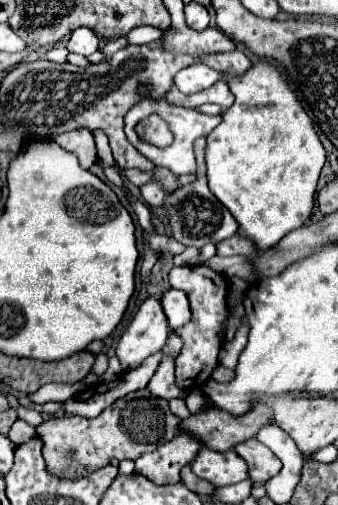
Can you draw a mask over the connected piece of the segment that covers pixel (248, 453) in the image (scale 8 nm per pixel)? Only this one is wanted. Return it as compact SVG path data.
M255 438L239 444L235 452L247 462L251 482L267 482L281 470L281 460Z

